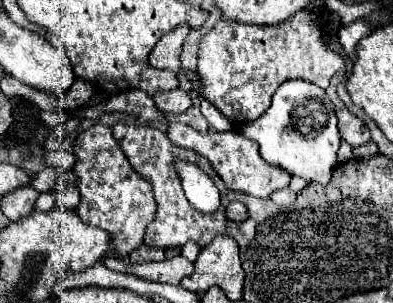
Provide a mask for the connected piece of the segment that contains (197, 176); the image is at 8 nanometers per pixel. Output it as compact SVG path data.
M177 162L177 172L183 178L183 188L191 206L199 212L215 212L215 208L219 208L219 192L203 170L187 162Z

